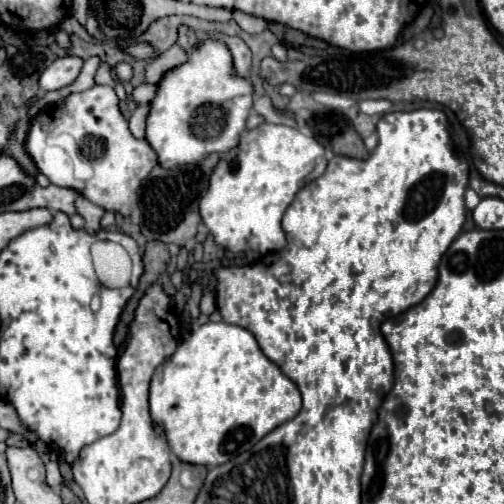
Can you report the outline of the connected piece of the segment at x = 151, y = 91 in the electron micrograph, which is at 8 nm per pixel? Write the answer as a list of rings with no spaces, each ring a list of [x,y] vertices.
[[[142,83],[140,87],[136,87],[136,89],[132,91],[132,97],[134,97],[134,101],[138,101],[138,103],[150,103],[150,101],[154,99],[154,95],[156,95],[156,89],[158,89],[158,85]]]

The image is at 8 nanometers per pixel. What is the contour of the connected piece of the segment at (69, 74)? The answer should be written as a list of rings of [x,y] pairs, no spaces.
[[[66,55],[66,57],[56,59],[42,73],[42,77],[40,77],[40,89],[44,93],[48,93],[48,91],[54,91],[54,89],[70,85],[78,77],[78,73],[82,69],[82,63],[84,61],[80,57],[76,57],[76,55]]]

